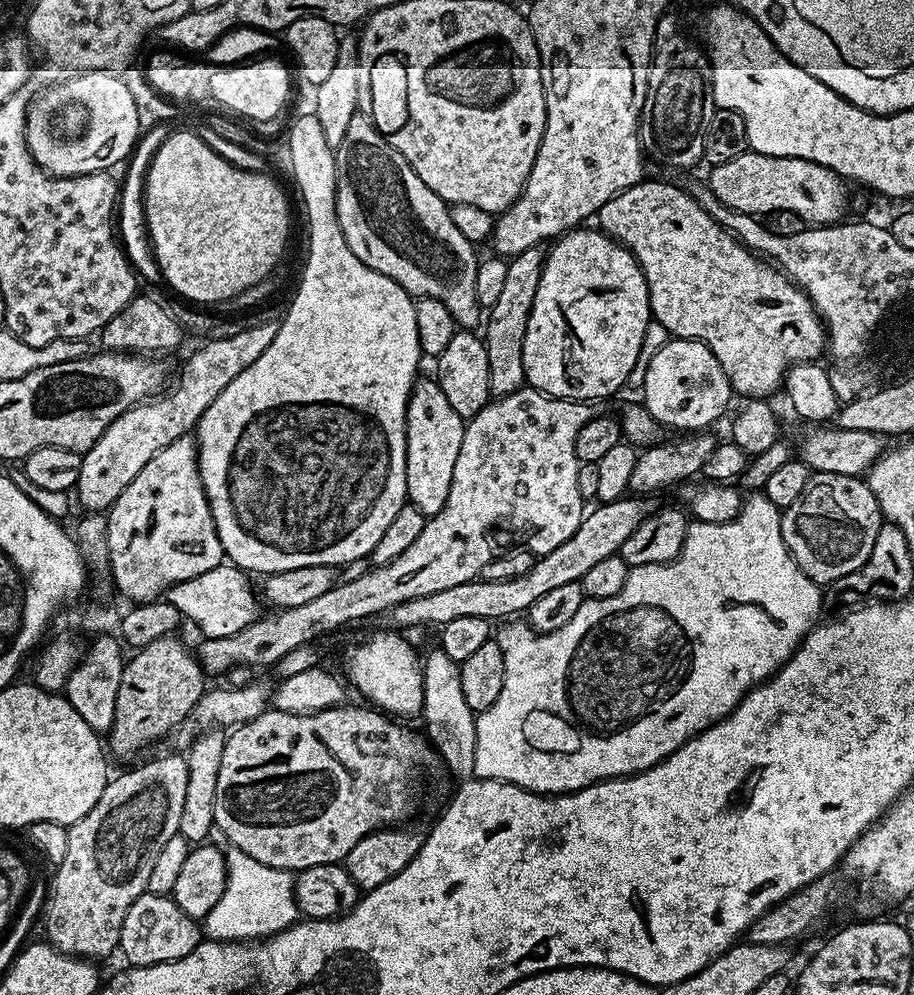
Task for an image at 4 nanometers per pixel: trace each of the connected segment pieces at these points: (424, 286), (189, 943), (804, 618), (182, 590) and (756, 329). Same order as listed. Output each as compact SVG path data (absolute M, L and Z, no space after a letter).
M363 114L350 118L350 130L335 153L336 213L346 246L370 270L398 282L409 296L438 298L461 329L475 329L482 320L474 287L478 283L478 248L454 226L449 205L414 174L410 162Z
M146 891L134 902L134 906L130 906L130 910L126 910L118 952L128 959L127 963L133 968L154 966L190 954L190 950L200 945L201 939L201 925L190 918L190 914L186 914L171 895L159 896Z
M749 495L735 520L721 524L701 520L689 523L688 533L678 556L666 564L647 564L632 568L626 578L626 586L622 586L622 590L614 594L614 598L585 598L582 606L578 606L578 614L574 614L574 618L570 618L566 626L541 634L524 622L505 623L501 627L505 628L501 630L500 636L498 632L498 643L504 652L506 674L502 682L502 694L498 694L498 702L476 716L475 775L481 780L505 780L508 784L541 794L581 792L591 784L597 784L599 780L613 780L616 776L632 776L636 772L645 772L650 766L674 754L674 750L678 750L691 736L705 732L710 726L726 719L742 702L746 693L751 692L754 686L771 680L774 673L791 658L820 612L821 585L815 584L801 568L797 568L794 558L784 545L781 515L781 509L776 508L767 496Z
M231 562L214 566L214 570L206 570L206 574L198 574L198 578L190 578L186 582L178 582L166 593L172 605L180 611L181 617L188 620L201 633L201 637L213 640L238 634L246 626L258 619L260 604L252 593L249 573L237 568Z
M645 178L639 184L630 186L622 190L602 210L598 213L599 231L605 232L607 236L617 240L623 248L629 248L634 254L634 258L640 263L640 269L644 271L644 277L648 283L648 297L652 307L652 319L657 320L659 324L668 332L669 337L678 340L700 340L712 351L714 358L722 366L726 378L732 383L733 393L740 398L764 398L775 388L779 389L784 383L784 377L788 374L788 369L794 364L807 364L821 359L820 351L823 353L826 348L826 329L823 320L820 319L820 313L810 302L808 293L803 288L799 288L791 276L785 274L777 265L761 258L756 253L751 252L746 245L740 243L735 236L731 236L724 227L714 218L703 206L696 201L695 195L691 191L683 192L676 184L667 184L664 180L651 180Z

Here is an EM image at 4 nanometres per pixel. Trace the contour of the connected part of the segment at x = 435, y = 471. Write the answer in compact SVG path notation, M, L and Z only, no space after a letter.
M417 379L406 410L406 490L407 503L422 510L426 518L438 514L438 510L446 506L446 494L450 494L454 462L458 462L465 423L454 411L454 406L450 406L435 379Z

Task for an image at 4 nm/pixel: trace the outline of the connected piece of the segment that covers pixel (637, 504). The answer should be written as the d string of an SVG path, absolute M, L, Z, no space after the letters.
M636 494L621 495L618 500L611 500L605 504L597 503L596 509L589 511L585 515L584 521L578 526L578 530L574 530L574 534L570 534L570 538L566 538L566 542L562 542L562 546L556 546L554 550L544 552L540 557L533 559L530 570L526 570L526 574L522 574L518 578L510 578L509 580L482 580L475 579L470 582L462 582L462 586L450 586L450 590L438 590L438 594L426 594L422 598L410 598L406 602L398 602L398 606L389 608L386 616L392 619L391 627L396 630L405 630L404 628L420 628L423 624L436 624L435 626L443 626L446 622L454 622L454 618L482 618L489 622L507 621L509 618L516 618L519 614L527 613L530 606L534 606L534 602L538 602L538 598L542 598L542 594L546 594L550 590L555 590L558 586L566 586L566 582L583 581L586 570L591 570L598 562L602 562L602 558L610 558L617 555L622 546L622 542L626 542L626 538L630 538L630 534L634 534L634 530L638 530L638 526L642 526L642 522L653 512L657 511L658 504L655 499L641 498Z

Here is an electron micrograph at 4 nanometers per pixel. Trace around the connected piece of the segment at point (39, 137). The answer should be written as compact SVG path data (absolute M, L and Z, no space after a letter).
M82 72L61 80L64 80L61 84L46 89L30 104L28 148L38 166L52 176L81 176L91 172L108 172L115 164L123 165L132 156L130 154L136 144L136 135L141 135L142 129L134 101L121 77L110 72Z

